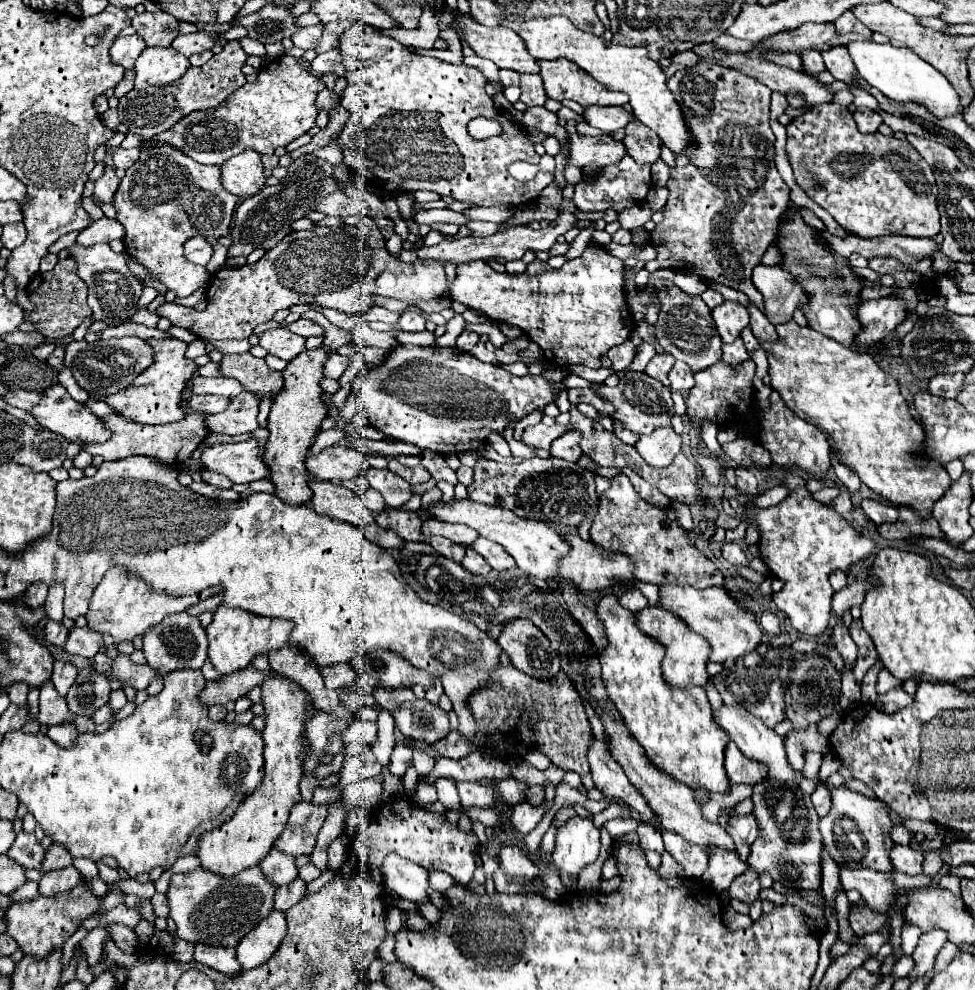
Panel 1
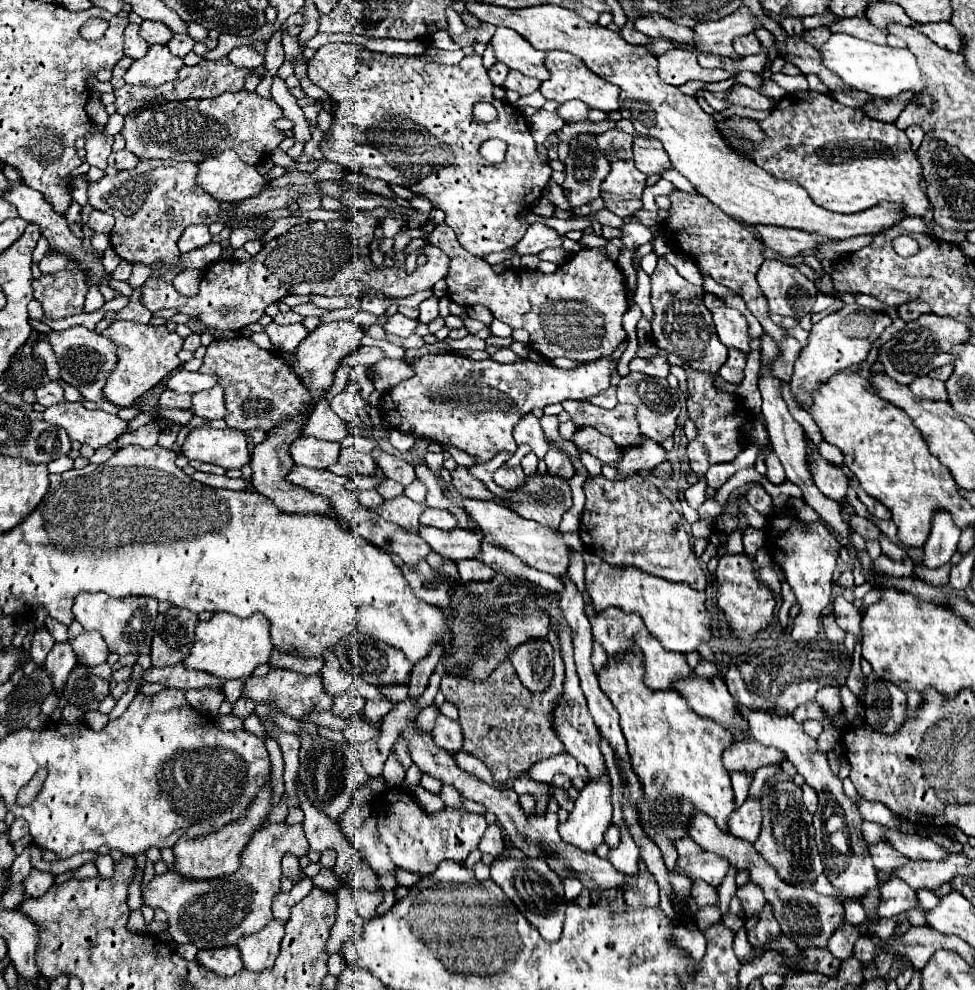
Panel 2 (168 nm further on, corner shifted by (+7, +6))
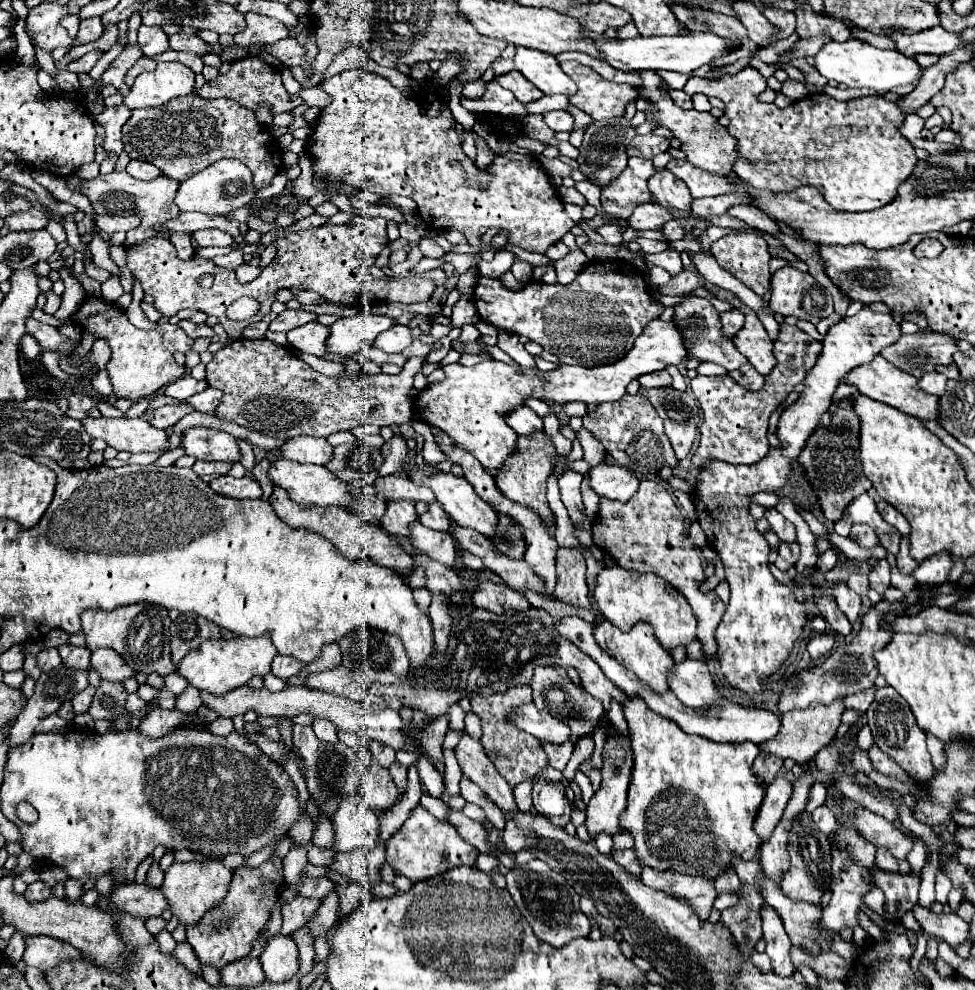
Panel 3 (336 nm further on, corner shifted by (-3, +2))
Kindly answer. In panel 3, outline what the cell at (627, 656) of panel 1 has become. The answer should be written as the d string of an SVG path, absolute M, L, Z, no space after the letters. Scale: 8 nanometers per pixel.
M637 696L623 702L623 712L631 730L635 766L629 786L629 804L625 814L621 814L621 826L633 834L635 854L641 864L657 870L673 868L677 872L697 872L715 878L729 866L731 854L739 854L745 860L755 858L761 838L753 832L753 820L765 796L763 782L751 774L751 764L757 758L757 744L717 744L703 736L685 734L673 720L655 714Z

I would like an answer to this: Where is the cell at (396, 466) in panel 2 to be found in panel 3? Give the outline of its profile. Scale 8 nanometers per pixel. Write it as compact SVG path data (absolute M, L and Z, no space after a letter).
M405 470L395 472L391 476L385 476L385 478L377 478L375 488L385 500L403 498L403 500L415 500L415 502L423 500L423 502L429 502L429 504L437 500L431 488L415 484Z

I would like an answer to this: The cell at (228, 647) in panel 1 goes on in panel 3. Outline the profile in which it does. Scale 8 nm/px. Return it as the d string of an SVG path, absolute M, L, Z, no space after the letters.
M269 634L255 636L255 638L247 638L247 636L219 638L219 640L209 638L197 650L189 652L177 670L197 690L225 694L227 690L247 684L247 680L253 676L267 676L271 672L271 662L275 656L277 656L277 648L273 646Z

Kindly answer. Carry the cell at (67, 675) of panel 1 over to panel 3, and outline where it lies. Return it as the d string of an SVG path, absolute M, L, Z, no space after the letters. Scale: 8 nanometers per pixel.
M63 644L59 646L59 654L63 658L63 664L69 668L77 668L77 670L89 668L89 658L91 658L89 648L77 648L73 644Z

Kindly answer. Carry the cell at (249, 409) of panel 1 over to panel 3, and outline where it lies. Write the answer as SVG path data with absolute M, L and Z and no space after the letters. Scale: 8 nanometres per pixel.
M207 388L205 392L201 392L201 394L195 394L195 396L191 396L191 398L187 398L187 402L195 408L195 410L199 410L199 412L207 412L207 414L211 414L217 406L219 406L219 402L221 402L221 390L215 390L215 388Z

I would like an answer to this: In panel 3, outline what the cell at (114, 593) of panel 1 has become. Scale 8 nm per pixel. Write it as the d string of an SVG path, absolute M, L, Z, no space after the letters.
M129 604L115 608L111 612L105 610L85 610L81 614L81 626L87 636L87 648L95 650L101 646L113 648L121 658L133 666L135 672L157 672L159 676L165 676L169 672L175 672L175 666L171 664L171 650L169 650L169 616L167 608L157 604Z

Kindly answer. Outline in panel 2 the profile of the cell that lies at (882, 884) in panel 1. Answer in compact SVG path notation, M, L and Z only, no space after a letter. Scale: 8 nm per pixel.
M889 878L879 886L879 890L881 890L881 904L877 908L877 914L881 918L891 918L901 912L917 908L917 892L899 878Z

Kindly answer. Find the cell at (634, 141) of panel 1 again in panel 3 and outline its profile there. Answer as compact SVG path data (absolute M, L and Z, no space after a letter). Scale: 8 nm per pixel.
M667 168L657 170L649 178L649 190L661 206L677 208L683 214L689 212L689 204L691 204L689 190L687 190L685 182L681 182L681 178L671 174L671 170L667 170Z

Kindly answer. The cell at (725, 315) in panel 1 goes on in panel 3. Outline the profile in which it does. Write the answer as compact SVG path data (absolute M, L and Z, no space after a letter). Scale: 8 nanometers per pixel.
M741 306L741 310L745 314L745 324L733 336L733 344L755 366L755 370L765 376L775 366L773 342L771 342L767 330L763 328L761 320L757 318L757 314L749 306L745 306L745 308Z

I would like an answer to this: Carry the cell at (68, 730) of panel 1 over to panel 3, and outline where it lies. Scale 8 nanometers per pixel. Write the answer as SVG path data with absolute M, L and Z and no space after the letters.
M87 686L81 694L73 696L73 700L71 700L73 710L75 710L77 714L85 714L85 712L89 710L89 702L93 700L93 694L95 694L95 688L93 688L93 686Z

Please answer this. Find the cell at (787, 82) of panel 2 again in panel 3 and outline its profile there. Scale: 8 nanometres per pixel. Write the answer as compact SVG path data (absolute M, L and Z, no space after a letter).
M709 30L705 32L687 32L687 34L677 34L677 36L637 36L631 40L621 40L621 42L601 42L601 52L603 60L623 72L631 70L675 70L681 74L691 74L695 68L709 64L717 58L729 56L733 50L727 46L727 40L723 36L717 36Z

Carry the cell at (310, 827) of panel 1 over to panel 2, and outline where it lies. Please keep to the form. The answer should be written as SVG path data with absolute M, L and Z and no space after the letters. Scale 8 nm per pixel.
M285 822L271 824L263 830L257 830L253 838L247 842L241 854L241 866L235 874L221 876L207 882L197 882L197 880L179 878L175 872L167 872L163 876L155 876L151 882L147 882L147 886L141 888L143 904L151 908L161 908L169 914L169 934L175 938L177 944L195 944L199 950L235 946L239 938L261 930L273 920L271 902L273 902L273 896L279 892L283 854L307 854L307 850L309 850L309 842L305 838L305 830L301 824L295 824L295 826L289 826Z

